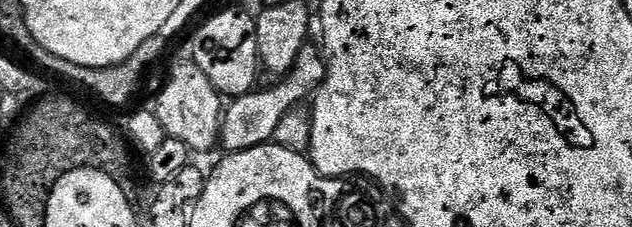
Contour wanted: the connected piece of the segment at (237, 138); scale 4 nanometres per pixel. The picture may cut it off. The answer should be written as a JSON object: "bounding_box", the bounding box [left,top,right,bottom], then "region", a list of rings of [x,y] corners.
{"bounding_box":[218,42,327,152],"region":[[[308,42],[301,46],[301,54],[297,54],[297,62],[287,75],[282,77],[272,88],[260,87],[243,96],[234,97],[226,105],[223,122],[219,125],[218,143],[223,144],[223,152],[244,152],[262,144],[274,141],[277,126],[290,112],[296,111],[303,103],[310,101],[325,82],[327,59],[323,57],[322,47],[318,43]]]}

